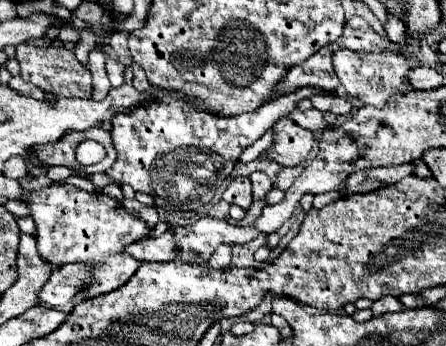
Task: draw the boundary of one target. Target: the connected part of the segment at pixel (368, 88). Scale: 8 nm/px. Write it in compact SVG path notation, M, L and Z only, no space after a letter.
M337 50L333 54L333 68L339 76L341 84L347 88L347 92L361 100L363 104L383 106L385 98L391 98L391 94L407 94L413 90L409 82L405 82L405 74L409 72L409 62L403 54L397 54L393 50L385 52L353 52L353 50Z

